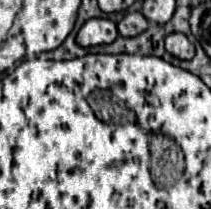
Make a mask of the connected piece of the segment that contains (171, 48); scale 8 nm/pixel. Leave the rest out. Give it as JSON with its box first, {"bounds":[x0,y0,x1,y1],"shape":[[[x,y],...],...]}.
{"bounds":[165,34,195,60],"shape":[[[169,34],[165,38],[165,48],[169,54],[173,54],[179,60],[191,60],[195,56],[195,48],[193,44],[187,40],[185,34]]]}

